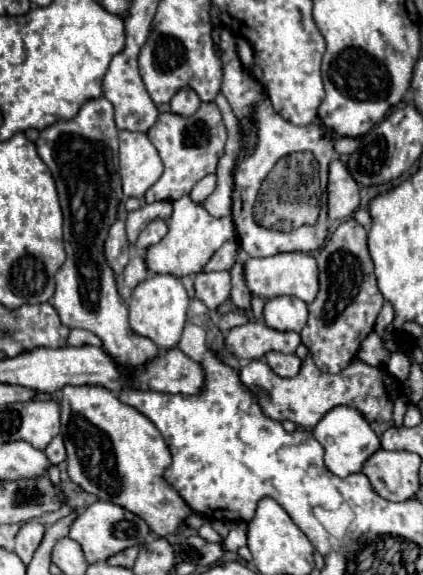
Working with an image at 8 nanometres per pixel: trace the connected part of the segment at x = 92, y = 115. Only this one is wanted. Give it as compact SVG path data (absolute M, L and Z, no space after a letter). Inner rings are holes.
M94 98L88 100L80 112L72 120L60 120L40 132L40 138L36 140L38 156L44 160L44 164L50 168L60 204L64 214L64 252L66 262L58 270L55 276L55 292L52 296L52 306L58 310L60 320L68 328L84 328L100 336L104 342L104 350L110 356L116 356L124 368L140 368L144 360L150 360L150 356L158 354L156 344L152 344L150 338L144 338L130 330L128 326L128 306L124 298L118 294L114 270L108 266L104 256L104 240L108 236L110 226L116 220L118 204L122 200L122 184L118 174L118 128L114 124L114 110L112 104L108 104L106 98Z

